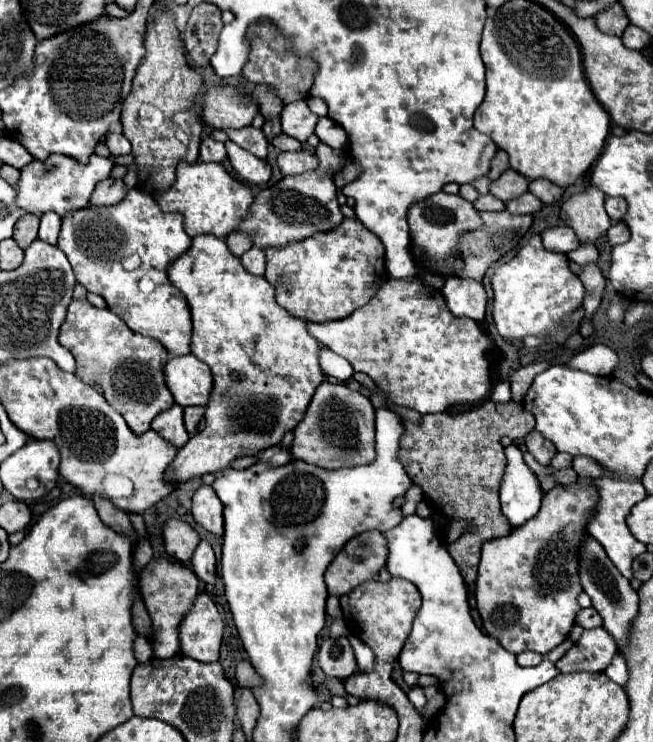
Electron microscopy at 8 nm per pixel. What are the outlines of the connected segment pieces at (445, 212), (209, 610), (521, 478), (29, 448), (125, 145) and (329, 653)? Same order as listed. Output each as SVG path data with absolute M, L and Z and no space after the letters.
M443 191L413 205L407 213L407 223L409 223L411 243L415 247L419 247L425 255L425 261L423 261L425 269L439 277L449 277L463 269L465 261L457 247L459 239L463 233L477 231L483 227L483 219L481 219L479 211L473 207L473 203L465 201L461 195L447 195Z
M207 593L197 595L193 609L181 621L179 639L183 655L201 663L213 663L219 659L223 619Z
M517 445L505 447L505 455L507 469L501 483L501 511L511 527L519 527L537 515L543 491Z
M29 439L19 451L9 455L1 463L1 481L5 491L9 491L19 501L33 501L43 497L47 491L51 491L57 485L57 469L59 469L59 451L53 441L35 441Z
M109 133L105 137L105 145L109 147L111 155L127 155L131 153L131 143L125 135L117 135L117 133Z
M347 637L325 639L319 647L317 661L319 661L319 667L325 671L325 675L337 677L337 679L349 677L357 669L355 655L353 655L353 649L351 649Z

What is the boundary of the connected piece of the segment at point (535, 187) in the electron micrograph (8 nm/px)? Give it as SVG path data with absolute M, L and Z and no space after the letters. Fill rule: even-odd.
M535 179L529 183L529 191L535 193L535 197L539 197L543 203L553 203L557 199L561 199L563 195L563 187L551 183L549 179Z

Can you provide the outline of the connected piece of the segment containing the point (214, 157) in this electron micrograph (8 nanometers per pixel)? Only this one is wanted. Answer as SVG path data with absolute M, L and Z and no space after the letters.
M205 137L201 141L201 149L199 149L199 159L205 163L223 163L225 161L225 147L221 141L215 141L211 137Z

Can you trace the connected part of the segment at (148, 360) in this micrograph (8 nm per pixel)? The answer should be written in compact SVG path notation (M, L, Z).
M73 299L61 325L59 341L75 357L75 375L87 385L99 385L107 403L123 415L135 435L143 435L151 421L175 403L163 381L163 365L169 359L165 347L151 337L133 333L109 309L97 309L87 299Z

